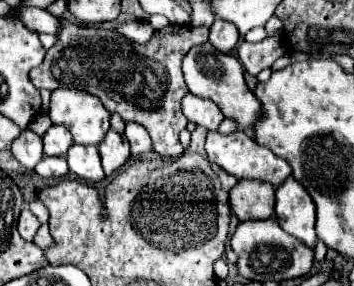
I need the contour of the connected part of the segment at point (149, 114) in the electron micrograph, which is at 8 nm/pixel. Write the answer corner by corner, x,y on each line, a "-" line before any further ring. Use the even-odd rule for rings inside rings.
61,19
57,41
47,49
43,63
31,71
31,83
37,89
55,91
59,87
69,87
97,95
109,113
119,113
125,121
143,125
153,139
155,153
177,157
183,151
179,131
187,125
181,113
181,99
189,93
183,83
181,61
191,47
203,45
207,37
207,27
167,25
155,31
145,45
139,45
113,29
103,29
99,25
79,27

